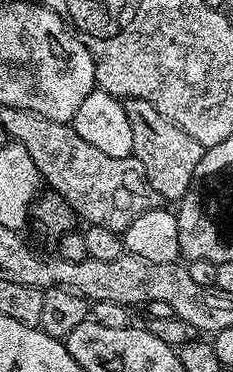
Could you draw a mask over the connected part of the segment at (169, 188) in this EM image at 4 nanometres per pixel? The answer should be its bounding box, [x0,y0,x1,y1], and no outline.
[123,98,205,200]

